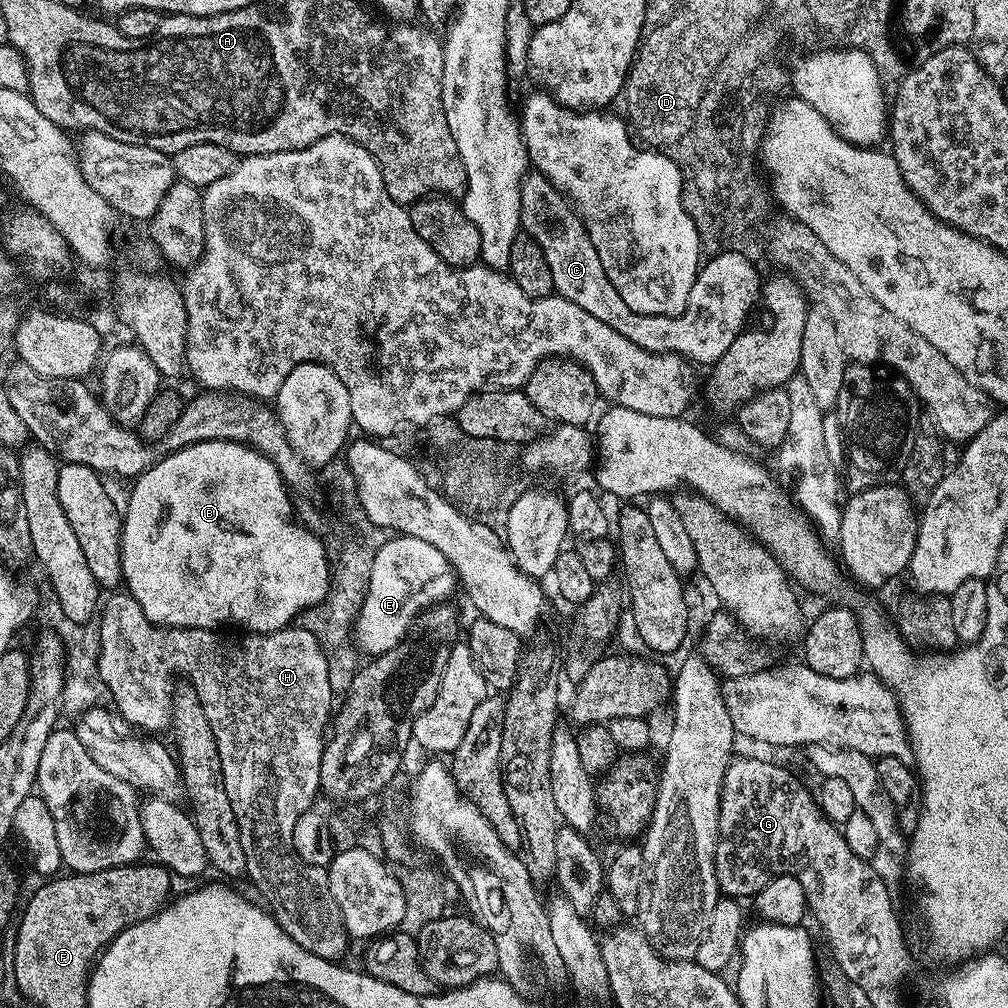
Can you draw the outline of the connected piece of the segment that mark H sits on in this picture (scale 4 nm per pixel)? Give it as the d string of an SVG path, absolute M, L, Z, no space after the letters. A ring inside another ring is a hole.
M116 590L109 596L112 597L108 601L107 599L103 601L98 612L100 654L96 668L100 672L101 685L106 689L106 692L108 687L108 692L112 695L113 702L111 701L111 703L120 719L144 734L160 734L163 728L165 731L172 723L172 694L174 691L172 679L175 676L188 676L187 683L196 689L198 702L202 704L202 710L210 722L210 730L214 730L218 758L220 759L220 779L226 790L226 798L230 798L230 806L234 806L234 818L238 822L238 830L242 834L242 850L246 850L247 879L250 878L256 883L257 890L264 895L265 901L263 900L263 903L267 905L270 912L270 907L272 907L271 915L282 926L282 930L286 930L286 934L290 934L290 938L294 938L294 942L298 942L298 946L310 950L310 954L318 954L318 958L339 961L340 955L347 950L348 944L350 945L350 937L344 925L342 914L338 910L338 902L334 902L334 894L330 894L328 870L302 862L302 858L298 858L295 850L292 849L294 822L298 822L301 814L317 803L316 796L318 797L320 792L320 763L326 743L326 729L329 727L330 717L334 712L334 697L330 690L330 670L326 662L326 654L322 650L318 638L314 638L314 634L310 630L299 626L289 626L277 632L232 634L236 636L223 636L225 634L223 631L211 628L161 628L148 621L146 614L142 614L142 606L138 606L136 599L129 596L127 591Z

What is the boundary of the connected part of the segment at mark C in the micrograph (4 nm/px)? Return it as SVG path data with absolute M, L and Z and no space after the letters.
M535 170L529 171L524 177L524 181L520 184L520 227L527 235L531 236L534 242L538 242L538 246L542 250L542 254L546 258L546 264L550 266L550 278L552 279L552 287L555 295L566 298L570 302L574 302L574 306L582 306L582 310L586 310L586 314L594 314L594 318L598 318L598 322L606 322L606 326L610 326L614 330L618 330L618 334L622 334L626 338L630 338L630 342L634 342L638 346L642 346L642 350L650 350L651 352L675 352L677 356L683 356L685 360L693 362L695 365L708 364L707 366L715 366L722 358L722 354L726 354L726 350L730 350L730 342L734 342L734 338L738 338L738 334L743 332L749 323L748 315L752 312L752 307L758 304L762 296L762 276L756 273L756 268L740 253L740 250L716 254L711 258L703 261L702 267L696 273L696 281L690 290L690 298L686 302L686 310L680 312L676 316L659 316L658 314L638 314L638 310L630 310L630 306L626 306L626 302L622 302L622 294L618 294L618 290L614 290L614 286L610 282L610 278L606 278L606 270L602 270L602 258L598 258L598 250L594 250L594 242L590 242L590 234L584 225L584 219L580 217L576 211L573 201L569 200L565 193L556 188L551 181L547 180L542 173Z

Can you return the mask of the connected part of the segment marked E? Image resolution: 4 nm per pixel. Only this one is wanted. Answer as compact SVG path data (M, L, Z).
M399 534L393 535L392 540L388 540L379 549L375 549L372 557L372 569L370 570L370 582L366 590L366 598L360 607L360 613L354 617L354 639L357 649L365 657L371 658L380 656L386 650L394 650L402 638L412 628L416 617L424 611L425 608L431 608L433 604L438 604L449 599L452 591L457 591L458 577L452 563L430 542L422 542L422 538L410 538Z

